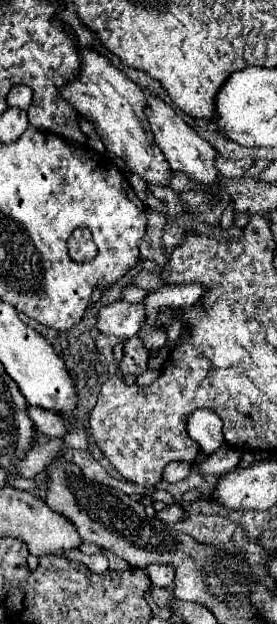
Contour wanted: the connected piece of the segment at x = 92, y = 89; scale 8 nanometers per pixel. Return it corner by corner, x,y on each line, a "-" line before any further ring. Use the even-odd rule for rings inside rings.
79,48
81,56
81,74
65,84
59,92
61,96
87,120
95,126
105,148
115,156
123,158
131,174
141,176
147,186
169,186
173,170
167,164
163,152
153,142
153,132
149,128
149,118
145,114
147,98
145,92
131,82
121,70
111,66
111,62
87,48

